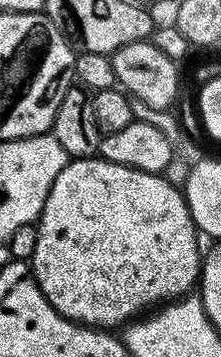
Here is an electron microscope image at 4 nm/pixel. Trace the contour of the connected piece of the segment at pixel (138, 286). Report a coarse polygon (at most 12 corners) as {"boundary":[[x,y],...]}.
{"boundary":[[68,160],[29,262],[80,325],[190,294],[176,182]]}

